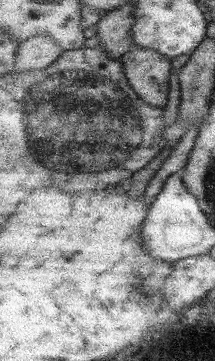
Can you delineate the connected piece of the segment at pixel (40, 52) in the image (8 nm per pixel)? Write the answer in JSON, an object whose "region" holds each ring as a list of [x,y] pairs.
{"region":[[[49,36],[22,41],[17,55],[16,71],[46,69],[57,63],[67,51],[54,42],[55,39]]]}

